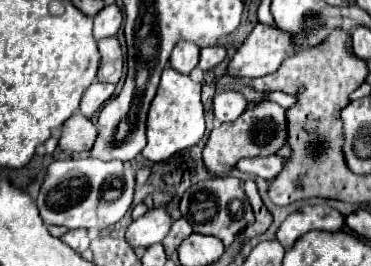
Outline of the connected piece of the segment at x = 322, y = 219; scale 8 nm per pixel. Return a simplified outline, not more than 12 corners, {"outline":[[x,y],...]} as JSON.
{"outline":[[330,206],[290,214],[276,240],[290,250],[310,230],[338,232],[344,216]]}

